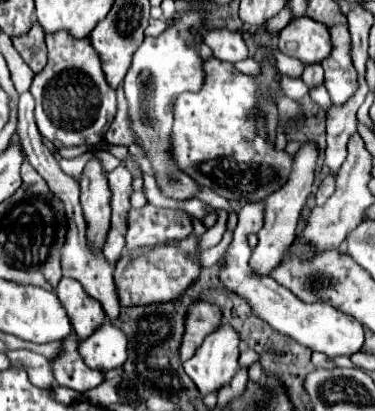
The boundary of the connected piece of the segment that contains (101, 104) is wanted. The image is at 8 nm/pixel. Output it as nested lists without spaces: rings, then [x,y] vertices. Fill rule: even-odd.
[[[60,29],[60,33],[46,33],[48,63],[42,73],[34,75],[30,93],[36,101],[36,125],[48,141],[56,147],[96,145],[116,113],[116,91],[110,89],[98,53],[94,53],[90,39],[76,39]]]

